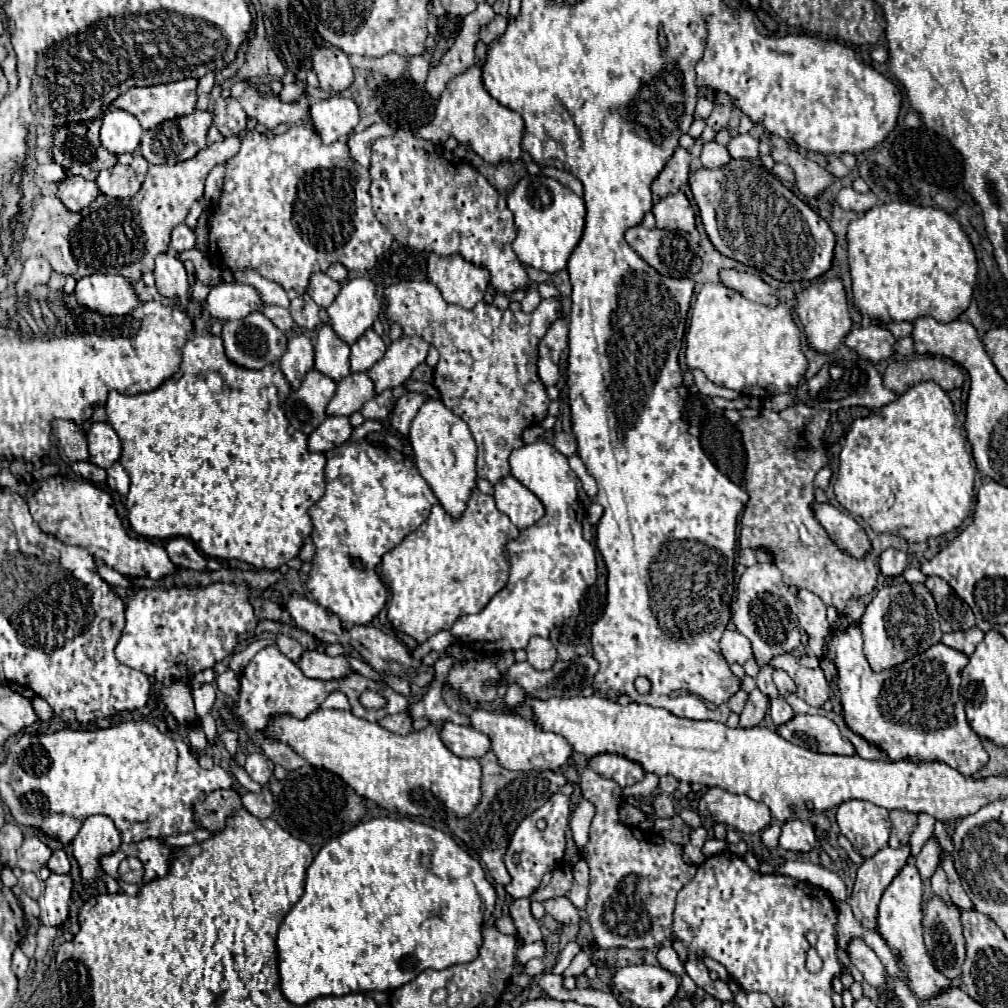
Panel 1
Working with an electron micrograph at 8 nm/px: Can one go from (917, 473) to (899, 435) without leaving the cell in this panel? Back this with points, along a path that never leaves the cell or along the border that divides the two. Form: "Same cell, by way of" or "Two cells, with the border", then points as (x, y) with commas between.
Same cell, by way of (904, 455)

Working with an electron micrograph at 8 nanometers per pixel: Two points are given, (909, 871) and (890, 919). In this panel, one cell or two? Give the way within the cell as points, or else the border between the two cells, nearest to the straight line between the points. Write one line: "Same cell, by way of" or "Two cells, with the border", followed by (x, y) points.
Same cell, by way of (904, 877), (899, 911)

